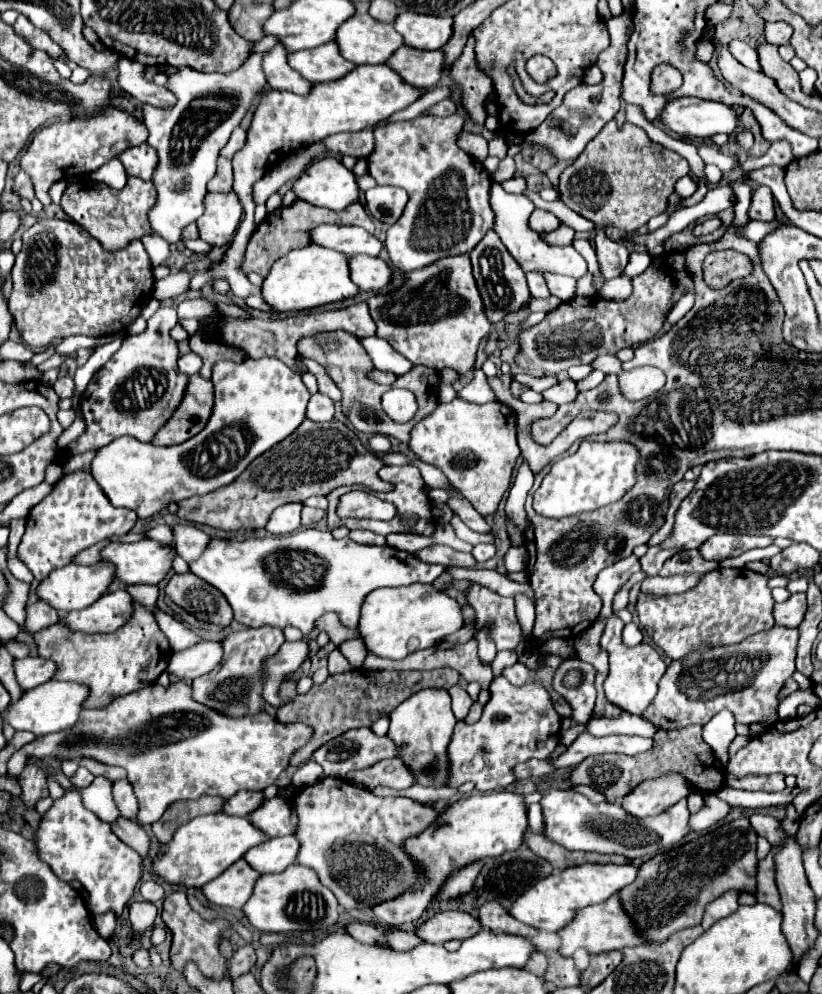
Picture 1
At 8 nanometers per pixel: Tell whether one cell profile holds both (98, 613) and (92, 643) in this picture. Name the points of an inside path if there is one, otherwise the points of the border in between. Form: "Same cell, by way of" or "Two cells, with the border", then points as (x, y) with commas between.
Two cells, with the border (59, 623), (59, 625), (68, 627), (71, 631), (86, 634), (117, 632), (127, 623), (128, 618), (131, 616), (133, 601)

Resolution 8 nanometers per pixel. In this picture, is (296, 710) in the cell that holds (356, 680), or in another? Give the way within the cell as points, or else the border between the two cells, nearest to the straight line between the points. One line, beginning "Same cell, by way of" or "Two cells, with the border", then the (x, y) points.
Same cell, by way of (328, 703)

